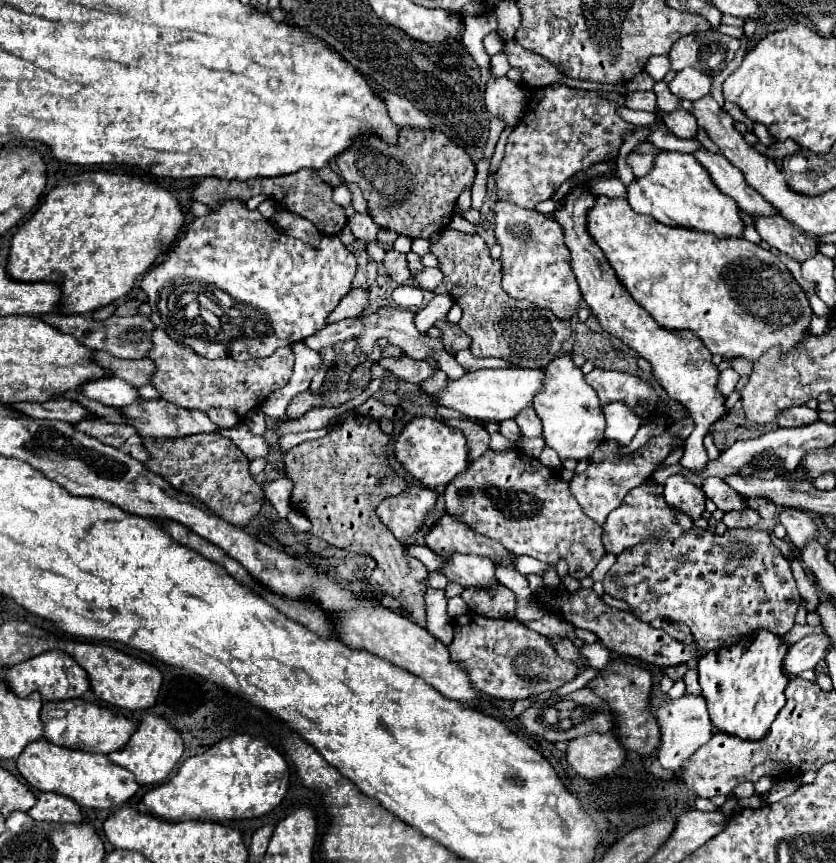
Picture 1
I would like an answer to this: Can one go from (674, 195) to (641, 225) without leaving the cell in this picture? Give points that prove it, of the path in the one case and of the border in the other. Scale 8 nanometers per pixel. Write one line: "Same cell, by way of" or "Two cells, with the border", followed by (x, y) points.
Two cells, with the border (627, 199), (632, 210), (635, 210), (638, 214), (651, 216), (666, 226), (689, 228), (690, 230), (711, 234), (716, 238), (742, 238)

